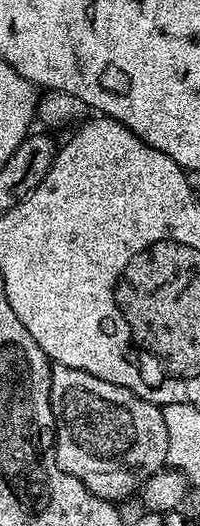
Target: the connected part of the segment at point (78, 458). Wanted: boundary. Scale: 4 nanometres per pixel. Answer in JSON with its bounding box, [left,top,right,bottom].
[50,365,168,504]

